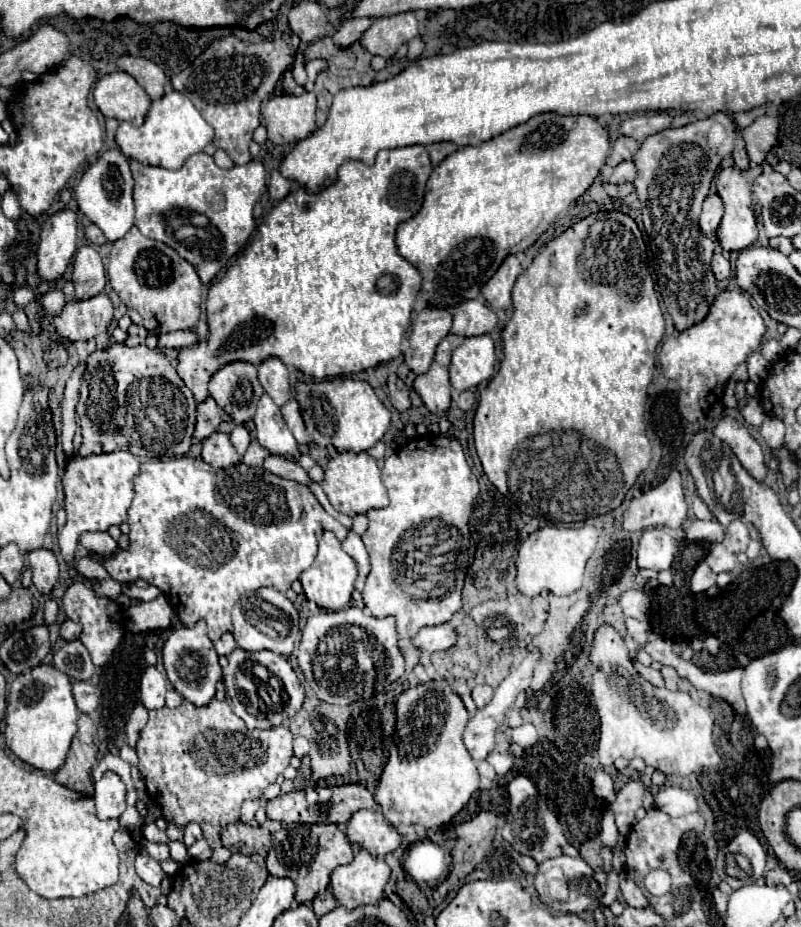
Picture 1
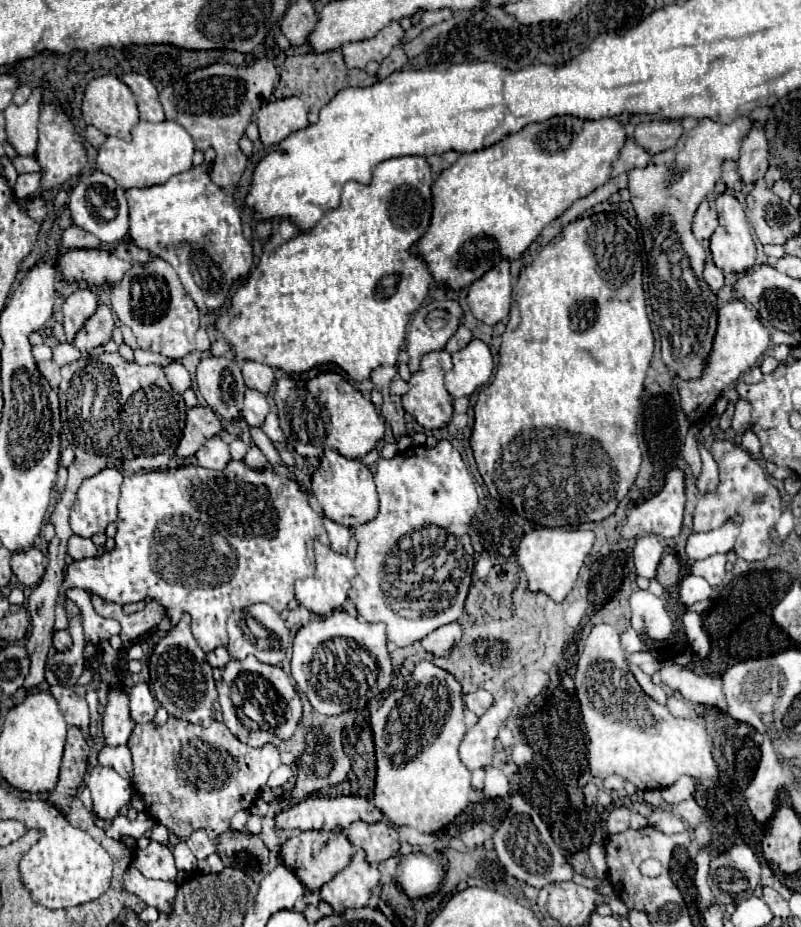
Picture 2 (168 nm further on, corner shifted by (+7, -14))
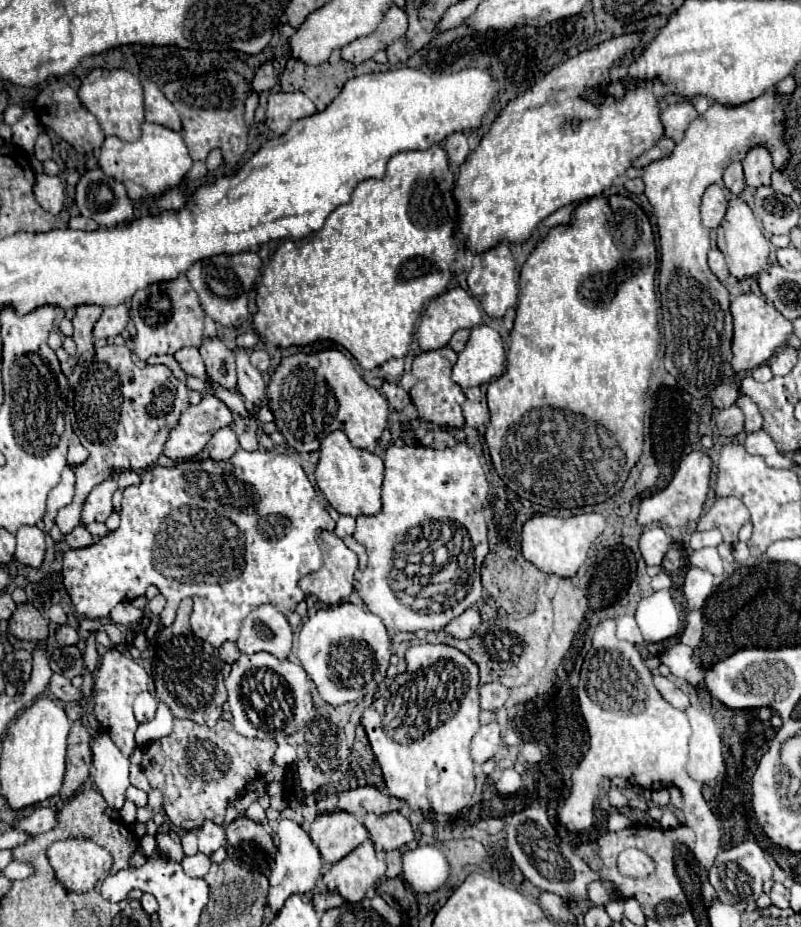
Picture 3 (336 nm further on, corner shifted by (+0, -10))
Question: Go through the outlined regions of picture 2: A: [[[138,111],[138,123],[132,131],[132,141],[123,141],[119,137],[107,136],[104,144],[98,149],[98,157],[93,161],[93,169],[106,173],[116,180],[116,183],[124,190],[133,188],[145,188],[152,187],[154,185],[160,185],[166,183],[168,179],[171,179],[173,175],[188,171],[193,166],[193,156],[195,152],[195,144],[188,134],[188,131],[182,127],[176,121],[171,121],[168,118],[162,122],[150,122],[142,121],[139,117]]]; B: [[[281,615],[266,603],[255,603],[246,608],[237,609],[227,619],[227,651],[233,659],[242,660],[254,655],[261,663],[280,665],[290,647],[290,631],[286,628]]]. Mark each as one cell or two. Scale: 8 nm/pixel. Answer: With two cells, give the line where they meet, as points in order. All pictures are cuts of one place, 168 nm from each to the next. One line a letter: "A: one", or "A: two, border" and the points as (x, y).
A: one
B: one

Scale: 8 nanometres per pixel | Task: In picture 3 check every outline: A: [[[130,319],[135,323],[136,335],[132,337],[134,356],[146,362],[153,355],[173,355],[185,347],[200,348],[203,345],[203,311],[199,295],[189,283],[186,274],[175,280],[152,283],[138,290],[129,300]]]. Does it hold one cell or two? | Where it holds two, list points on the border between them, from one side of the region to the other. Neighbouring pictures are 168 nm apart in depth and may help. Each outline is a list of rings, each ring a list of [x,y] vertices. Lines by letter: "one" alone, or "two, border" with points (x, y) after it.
A: one

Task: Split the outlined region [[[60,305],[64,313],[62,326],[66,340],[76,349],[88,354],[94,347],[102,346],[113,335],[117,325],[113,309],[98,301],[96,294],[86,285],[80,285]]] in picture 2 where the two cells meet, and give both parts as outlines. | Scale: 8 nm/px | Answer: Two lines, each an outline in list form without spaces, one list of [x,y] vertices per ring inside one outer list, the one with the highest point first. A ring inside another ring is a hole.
[[[80,285],[69,297],[62,299],[61,303],[64,303],[64,305],[60,305],[61,311],[64,313],[64,322],[61,324],[67,342],[73,344],[82,326],[96,313],[98,299],[88,286]]]
[[[98,301],[96,313],[82,326],[73,345],[82,353],[88,354],[94,347],[102,346],[109,341],[116,325],[116,317],[111,306]]]

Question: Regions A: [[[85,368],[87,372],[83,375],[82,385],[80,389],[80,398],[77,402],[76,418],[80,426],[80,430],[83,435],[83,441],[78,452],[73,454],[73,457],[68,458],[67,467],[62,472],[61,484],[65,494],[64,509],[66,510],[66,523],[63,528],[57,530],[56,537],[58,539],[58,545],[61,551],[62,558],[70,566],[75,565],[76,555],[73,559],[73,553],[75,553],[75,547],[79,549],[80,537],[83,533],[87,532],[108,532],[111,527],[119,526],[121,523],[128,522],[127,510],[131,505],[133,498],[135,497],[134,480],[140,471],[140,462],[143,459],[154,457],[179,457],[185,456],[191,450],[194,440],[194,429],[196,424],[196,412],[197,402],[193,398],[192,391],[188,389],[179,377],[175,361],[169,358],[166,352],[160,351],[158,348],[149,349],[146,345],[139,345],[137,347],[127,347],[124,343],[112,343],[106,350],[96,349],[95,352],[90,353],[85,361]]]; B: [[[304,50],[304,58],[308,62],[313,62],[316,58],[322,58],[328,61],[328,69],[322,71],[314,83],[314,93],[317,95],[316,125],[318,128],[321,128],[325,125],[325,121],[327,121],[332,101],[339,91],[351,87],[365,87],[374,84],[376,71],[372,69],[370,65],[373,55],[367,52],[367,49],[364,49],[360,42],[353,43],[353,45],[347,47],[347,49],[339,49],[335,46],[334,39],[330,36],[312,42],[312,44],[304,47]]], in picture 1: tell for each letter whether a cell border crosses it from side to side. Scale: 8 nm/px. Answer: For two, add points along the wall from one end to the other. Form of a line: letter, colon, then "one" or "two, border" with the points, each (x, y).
A: two, border (77, 453), (84, 456), (91, 453), (125, 449), (142, 459)
B: one

